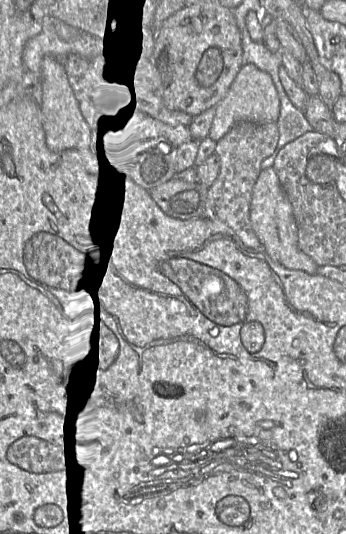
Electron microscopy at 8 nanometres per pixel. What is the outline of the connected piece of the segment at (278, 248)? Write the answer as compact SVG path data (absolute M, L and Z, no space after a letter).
M273 167L261 169L253 187L250 220L253 230L262 244L262 249L272 260L289 269L301 270L308 274L317 273L318 265L298 247L297 224L292 206Z

